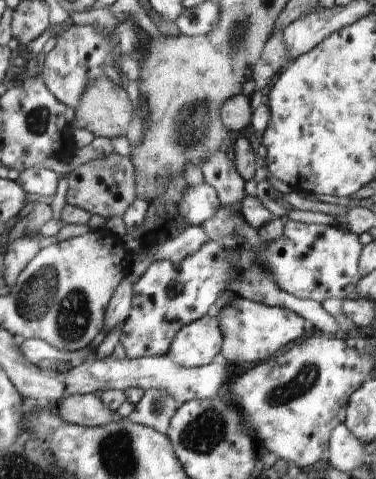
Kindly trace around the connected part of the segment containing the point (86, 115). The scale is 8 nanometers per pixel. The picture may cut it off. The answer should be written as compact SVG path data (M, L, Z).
M109 76L99 77L98 80L91 81L82 104L75 110L74 126L88 129L95 137L104 136L111 139L121 134L128 136L130 126L134 122L135 108L133 108L131 96L123 87L120 84L115 84Z

